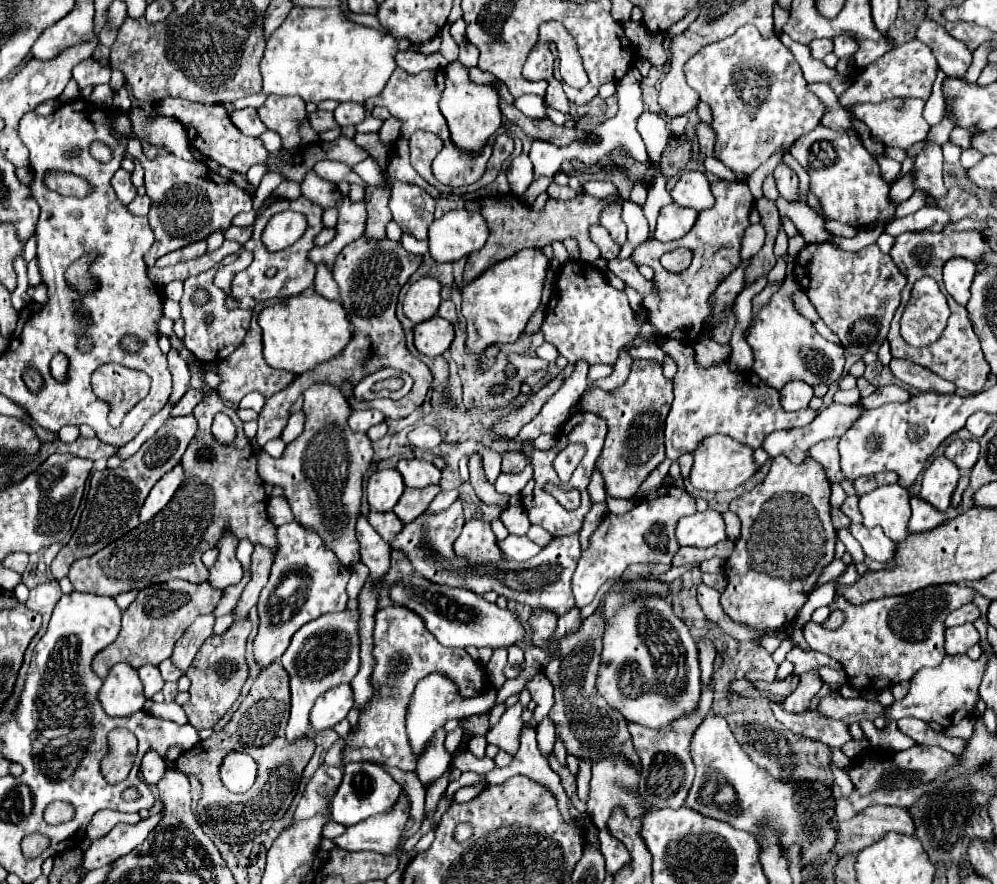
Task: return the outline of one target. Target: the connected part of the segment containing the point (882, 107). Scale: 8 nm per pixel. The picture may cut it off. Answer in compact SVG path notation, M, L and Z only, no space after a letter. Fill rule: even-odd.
M891 99L885 103L855 103L851 105L851 113L863 121L873 139L881 141L885 147L907 149L917 141L923 141L928 134L928 123L921 115L926 101L923 99Z

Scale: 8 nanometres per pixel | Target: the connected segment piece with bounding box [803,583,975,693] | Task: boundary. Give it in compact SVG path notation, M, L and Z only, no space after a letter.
M953 583L933 585L909 595L883 597L853 605L843 597L835 597L836 609L843 611L845 623L841 629L829 631L817 623L803 627L811 649L839 661L849 677L849 685L857 691L883 691L901 681L909 681L923 667L937 667L945 657L943 621L953 609L971 603L975 589Z

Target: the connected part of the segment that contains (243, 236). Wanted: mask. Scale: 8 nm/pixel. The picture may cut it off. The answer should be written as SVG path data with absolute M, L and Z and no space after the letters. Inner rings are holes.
M253 225L243 227L243 229L235 229L235 227L231 227L229 231L224 232L224 237L225 239L235 239L235 241L239 241L239 243L245 243L245 241L251 239L251 233L253 233Z

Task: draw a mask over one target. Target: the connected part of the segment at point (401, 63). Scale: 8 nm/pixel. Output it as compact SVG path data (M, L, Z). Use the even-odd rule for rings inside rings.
M399 51L395 55L395 63L407 73L421 73L423 69L445 69L447 67L447 59L441 53L421 55L415 51Z

